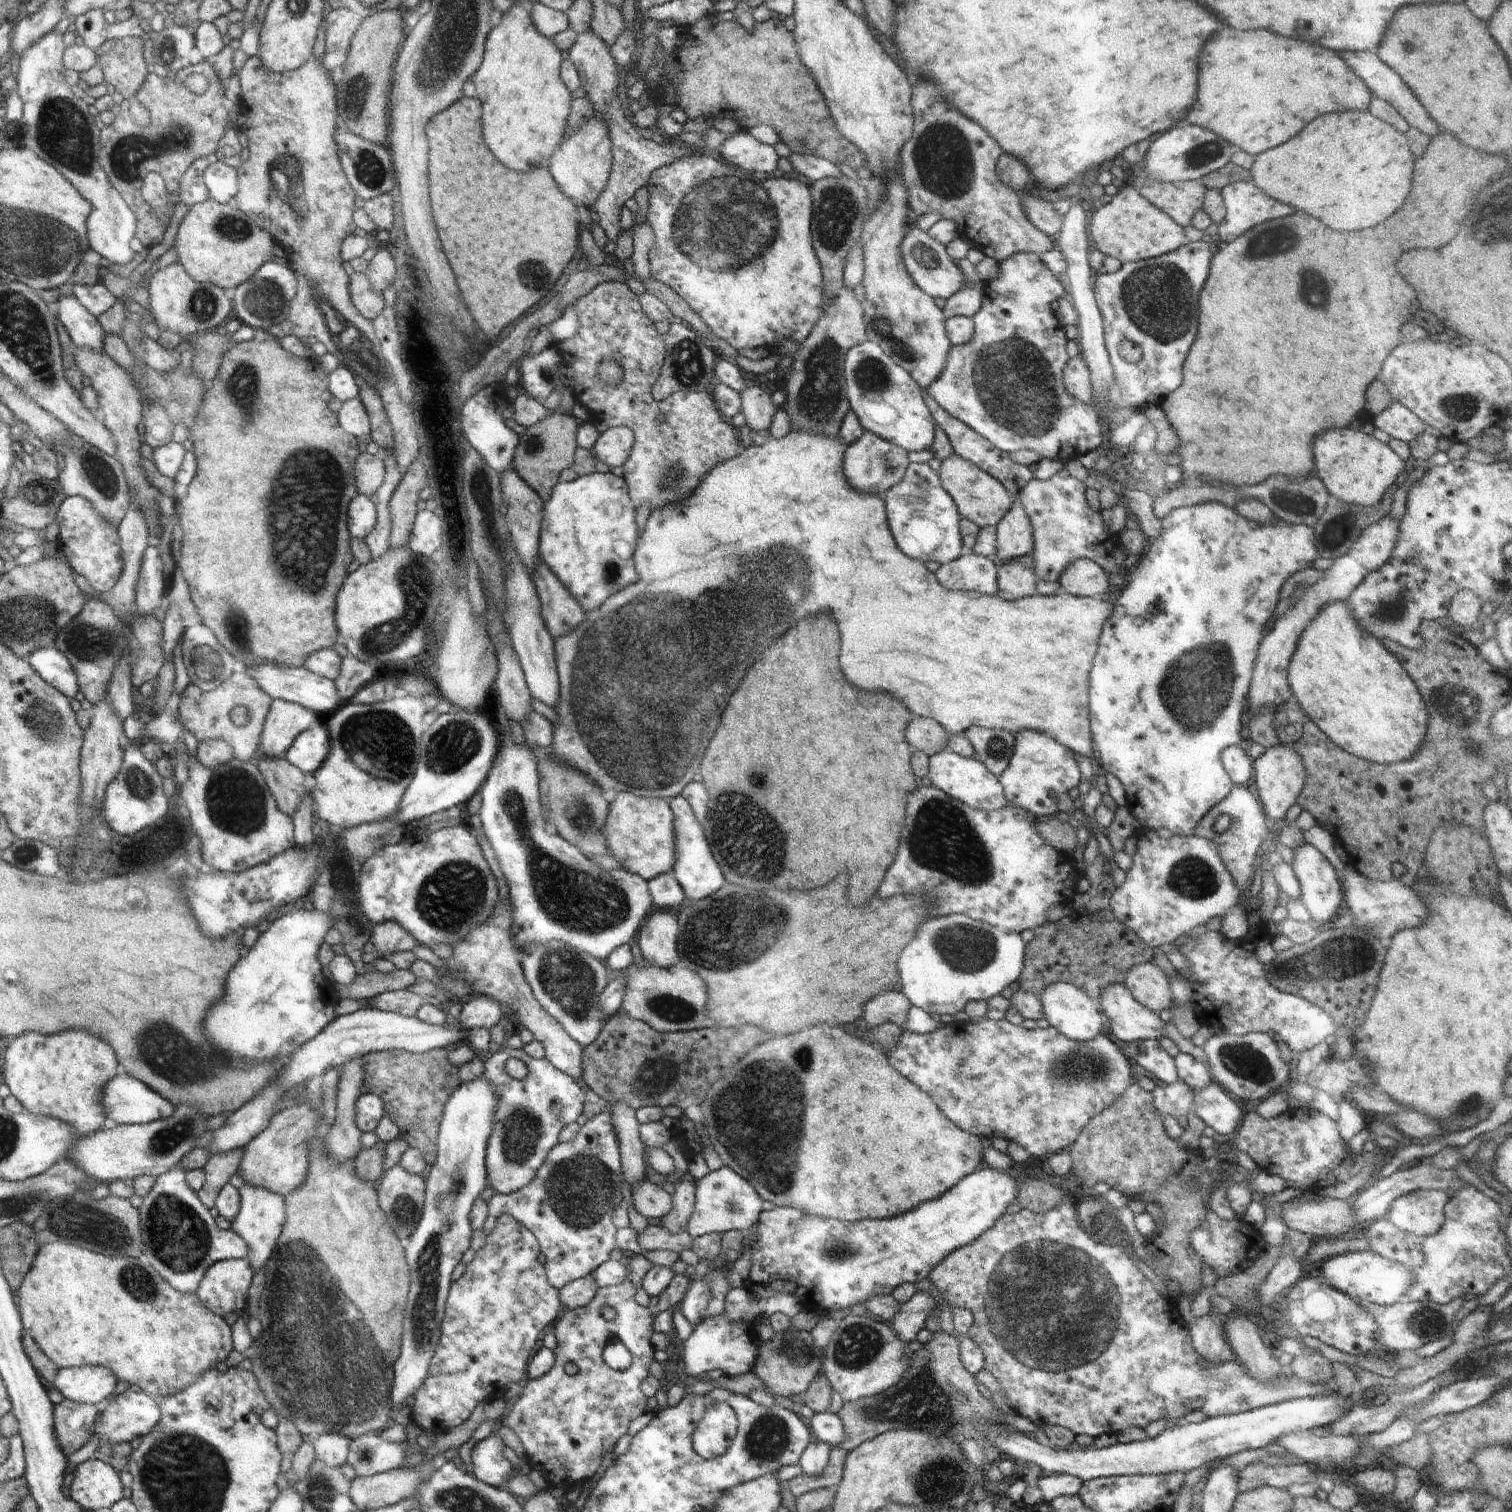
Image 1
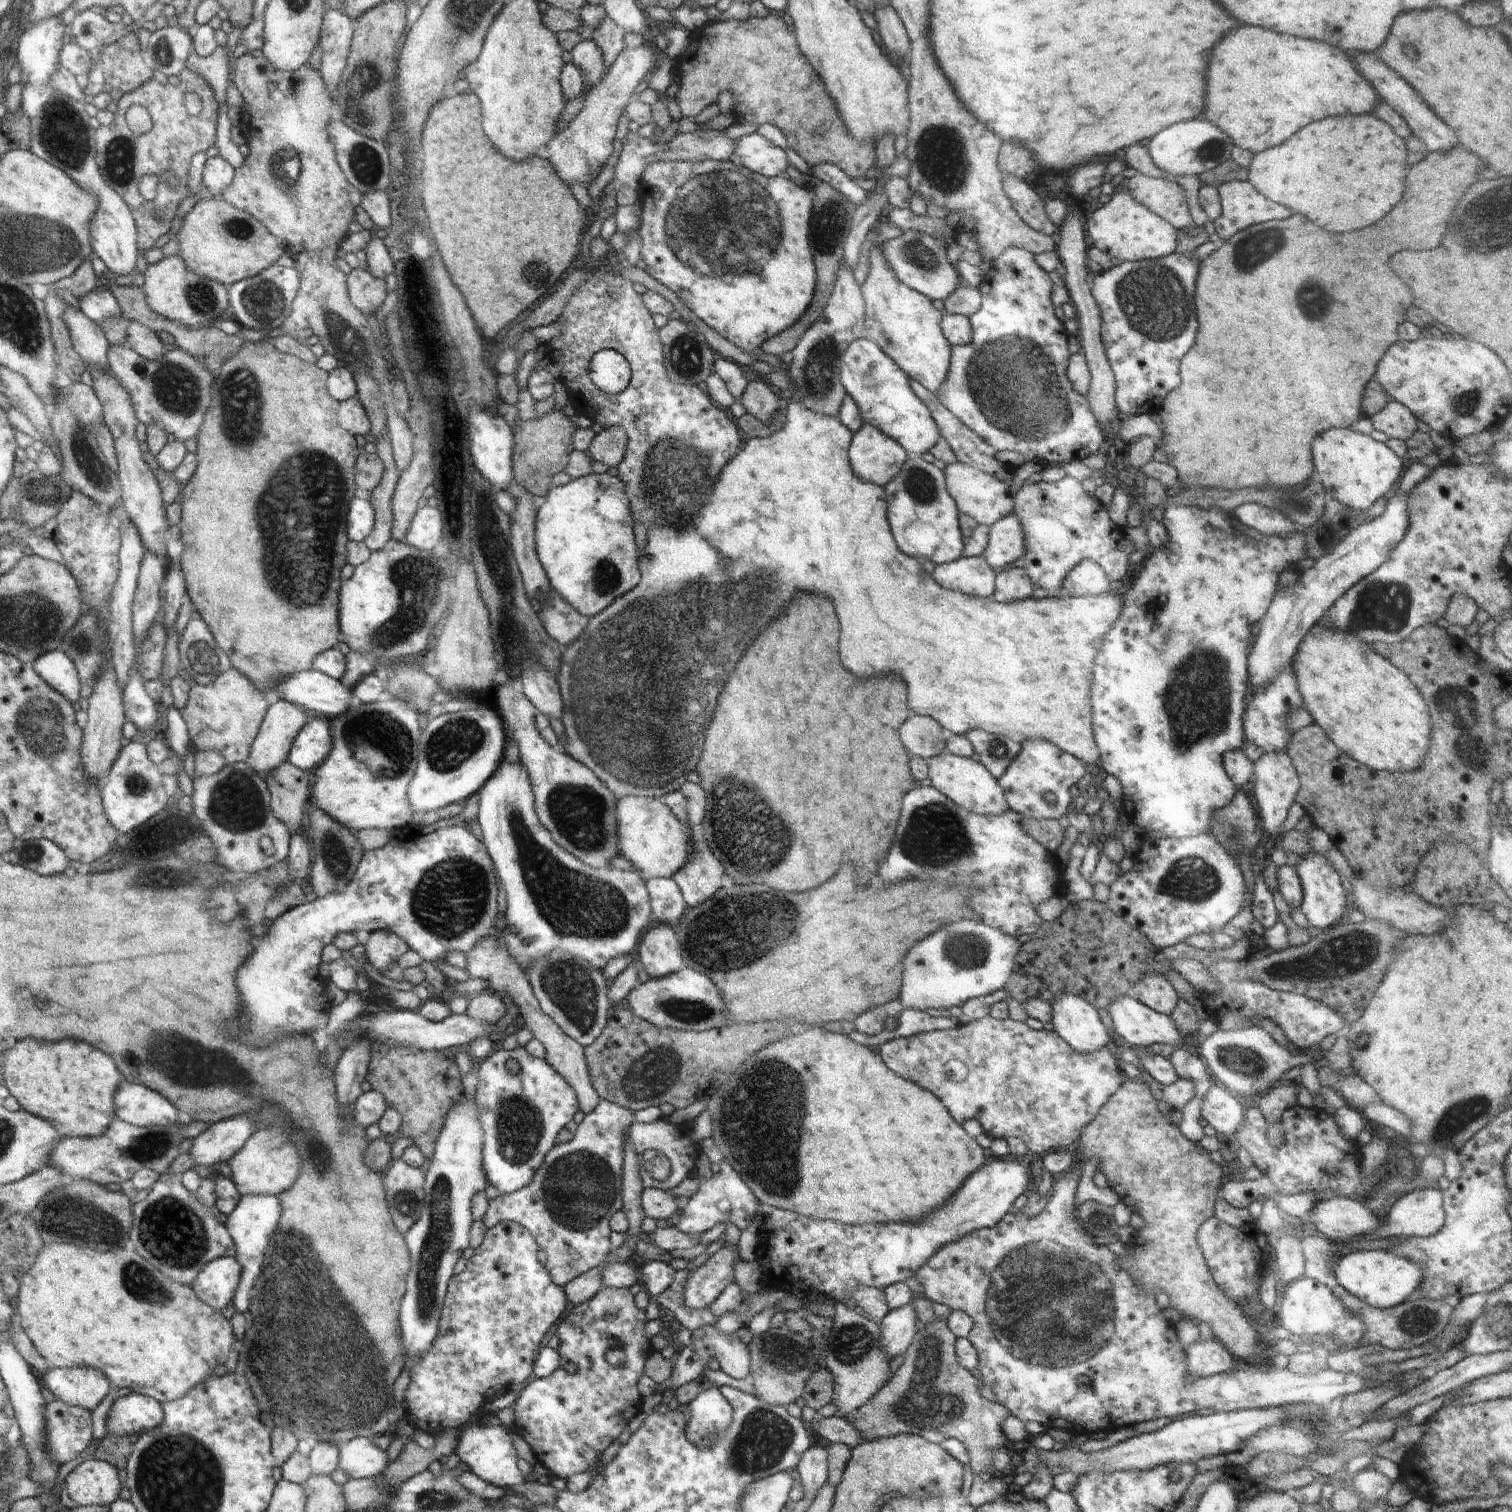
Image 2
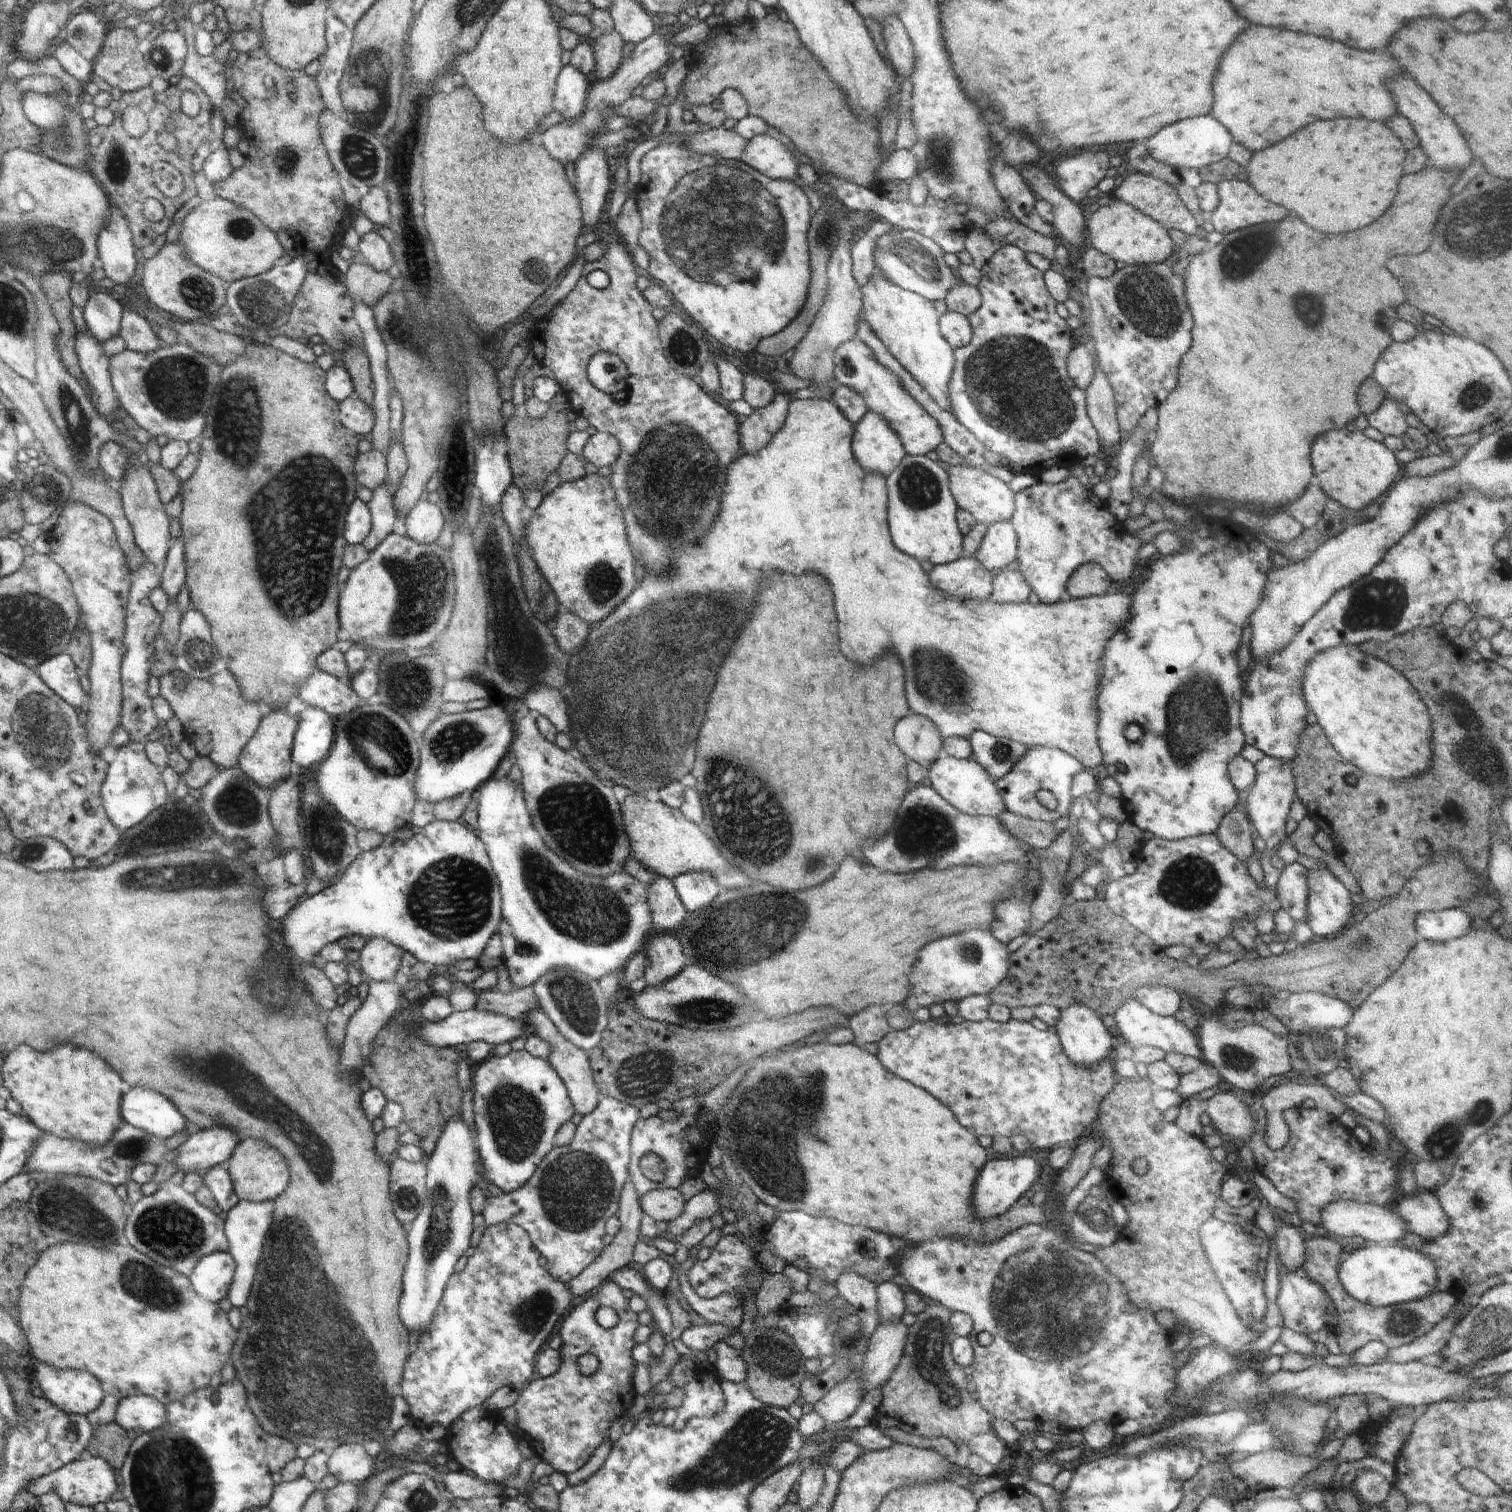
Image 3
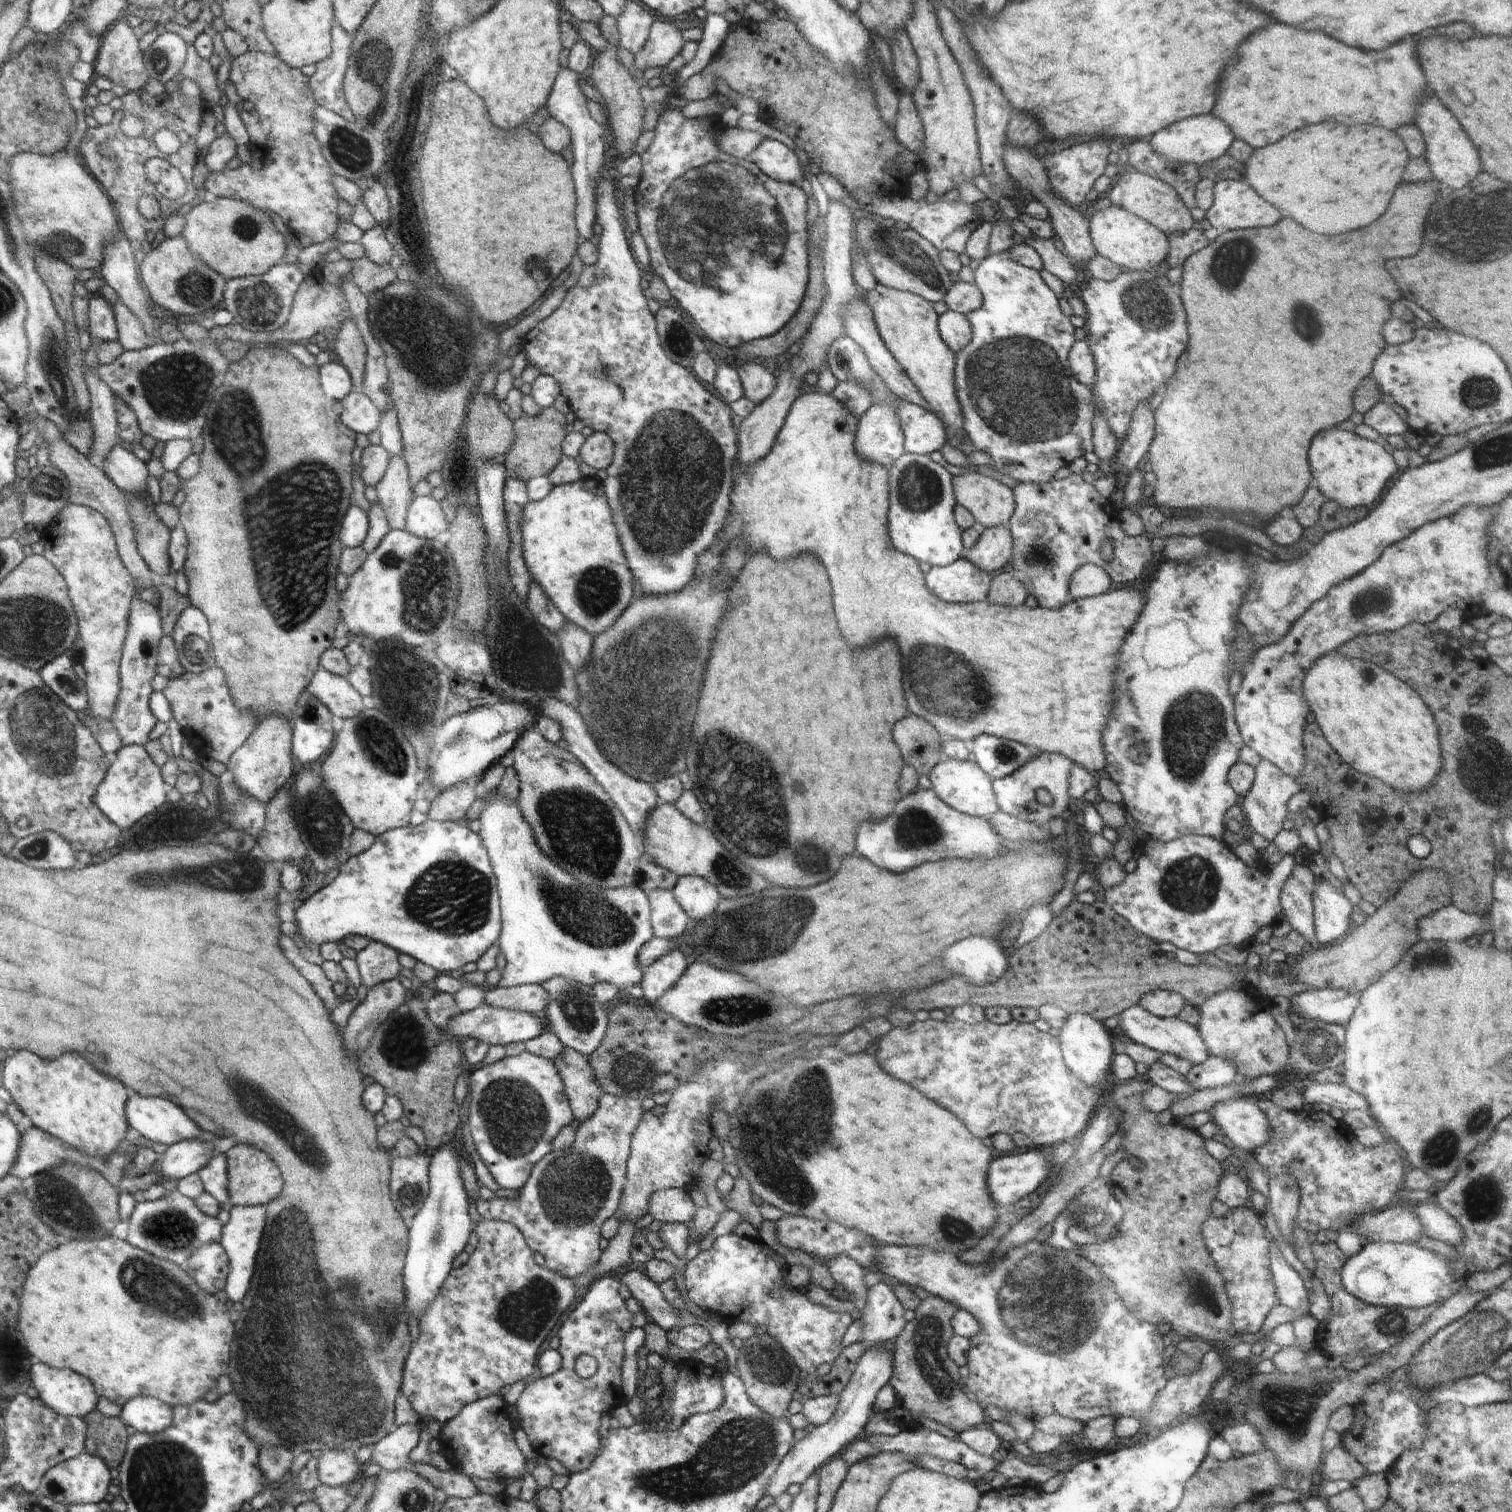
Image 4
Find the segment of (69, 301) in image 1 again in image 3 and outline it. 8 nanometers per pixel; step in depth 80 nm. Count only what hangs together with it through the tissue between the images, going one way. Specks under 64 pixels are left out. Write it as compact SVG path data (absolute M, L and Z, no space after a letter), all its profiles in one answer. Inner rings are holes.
M80 331L76 350L83 374L98 395L98 412L110 422L113 414L118 413L119 400L111 383L109 356L100 342L90 331Z

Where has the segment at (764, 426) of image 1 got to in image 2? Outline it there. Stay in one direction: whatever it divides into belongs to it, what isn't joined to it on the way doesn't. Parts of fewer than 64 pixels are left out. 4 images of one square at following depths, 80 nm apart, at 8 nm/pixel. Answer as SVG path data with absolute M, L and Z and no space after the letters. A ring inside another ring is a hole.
M752 380L748 383L740 396L740 402L747 412L760 420L764 426L769 426L771 417L782 408L779 396L760 380Z

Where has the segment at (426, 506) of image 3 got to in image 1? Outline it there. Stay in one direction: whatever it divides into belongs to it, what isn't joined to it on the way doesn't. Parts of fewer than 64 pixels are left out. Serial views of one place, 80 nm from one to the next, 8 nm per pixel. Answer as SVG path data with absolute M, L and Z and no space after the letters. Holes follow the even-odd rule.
M421 510L415 517L408 548L416 554L432 556L440 548L440 536L440 519L436 513Z

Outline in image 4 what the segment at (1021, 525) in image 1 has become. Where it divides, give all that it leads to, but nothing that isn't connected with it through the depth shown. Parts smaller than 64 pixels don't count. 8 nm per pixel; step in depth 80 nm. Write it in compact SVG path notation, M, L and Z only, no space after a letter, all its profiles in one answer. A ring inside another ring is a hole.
M1009 524L986 527L976 544L964 553L964 558L987 573L996 572L1011 560L1013 538Z

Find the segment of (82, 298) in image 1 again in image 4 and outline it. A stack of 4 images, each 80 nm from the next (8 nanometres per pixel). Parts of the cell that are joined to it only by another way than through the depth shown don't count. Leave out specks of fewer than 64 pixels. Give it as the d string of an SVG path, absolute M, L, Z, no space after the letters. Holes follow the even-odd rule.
M101 294L88 298L86 320L93 347L101 342L119 340L113 306Z

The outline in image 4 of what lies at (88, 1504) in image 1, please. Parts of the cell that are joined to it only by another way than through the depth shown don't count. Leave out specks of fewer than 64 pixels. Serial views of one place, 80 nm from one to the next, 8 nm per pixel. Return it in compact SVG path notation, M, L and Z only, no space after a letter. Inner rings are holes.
M84 1452L50 1468L42 1477L37 1494L48 1496L66 1505L97 1504L106 1498L108 1486L110 1486L110 1472L108 1472L107 1463L104 1463L99 1456Z

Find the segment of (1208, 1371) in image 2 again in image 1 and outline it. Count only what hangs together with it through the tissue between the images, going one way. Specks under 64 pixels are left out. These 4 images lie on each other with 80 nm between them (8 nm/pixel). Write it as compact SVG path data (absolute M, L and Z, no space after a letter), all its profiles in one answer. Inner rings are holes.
M1182 1297L1176 1300L1176 1307L1182 1311L1181 1317L1188 1325L1195 1353L1214 1364L1236 1360L1225 1336L1224 1315L1210 1311L1204 1316L1194 1317L1188 1308L1188 1301Z

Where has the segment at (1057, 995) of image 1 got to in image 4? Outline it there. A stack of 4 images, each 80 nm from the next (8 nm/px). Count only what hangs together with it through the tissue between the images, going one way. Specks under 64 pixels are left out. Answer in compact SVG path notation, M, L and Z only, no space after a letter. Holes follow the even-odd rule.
M1072 1011L1067 1013L1059 1028L1057 1036L1059 1048L1065 1063L1084 1082L1094 1084L1100 1082L1108 1074L1112 1073L1111 1062L1113 1059L1112 1039L1106 1031L1104 1023L1094 1018L1091 1014L1082 1011Z

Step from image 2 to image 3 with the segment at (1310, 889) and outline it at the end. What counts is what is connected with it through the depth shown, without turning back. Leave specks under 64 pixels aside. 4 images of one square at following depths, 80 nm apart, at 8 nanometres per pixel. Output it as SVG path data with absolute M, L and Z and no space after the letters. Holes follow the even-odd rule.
M1326 867L1307 869L1305 922L1313 934L1328 936L1352 921L1357 907L1344 884Z

